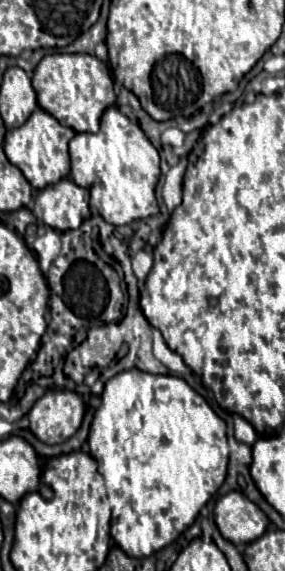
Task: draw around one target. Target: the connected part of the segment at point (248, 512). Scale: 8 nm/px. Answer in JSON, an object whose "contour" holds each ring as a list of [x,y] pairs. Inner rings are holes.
{"contour":[[[229,492],[221,496],[215,504],[213,516],[221,536],[233,544],[257,540],[269,524],[261,508],[241,492]]]}

